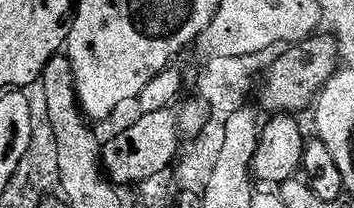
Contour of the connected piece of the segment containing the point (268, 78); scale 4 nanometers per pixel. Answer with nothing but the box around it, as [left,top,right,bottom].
[260,38,338,114]

